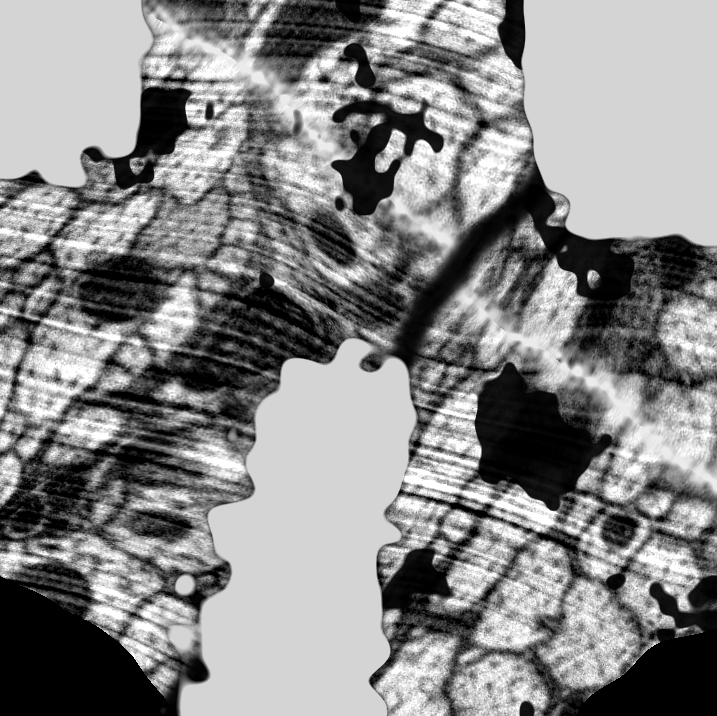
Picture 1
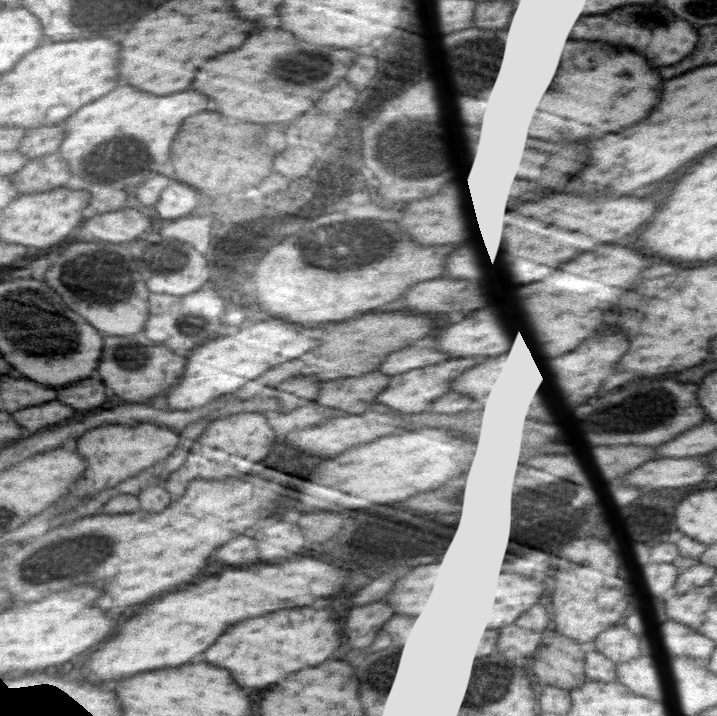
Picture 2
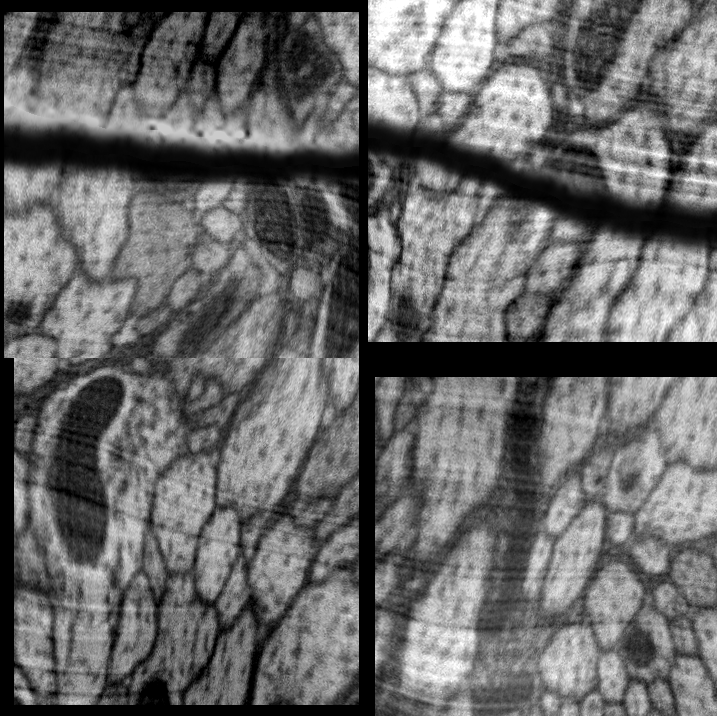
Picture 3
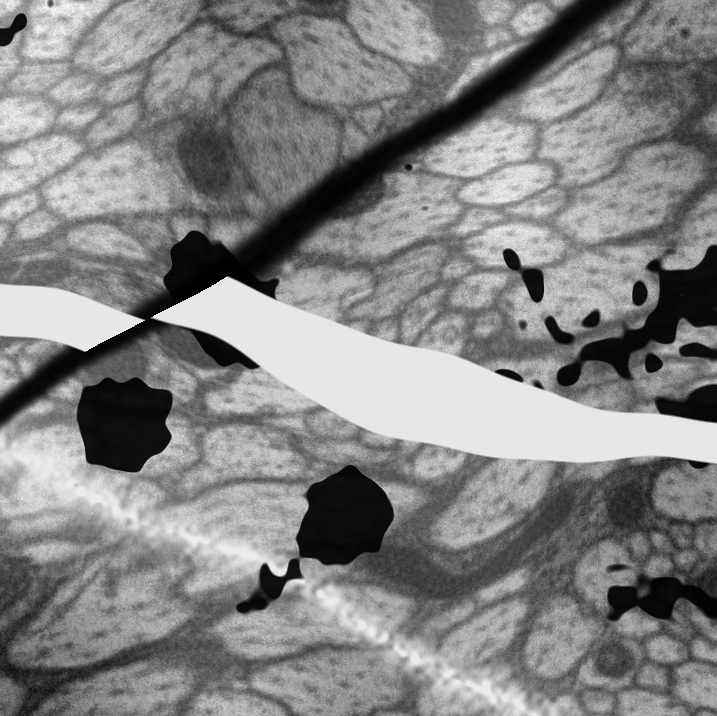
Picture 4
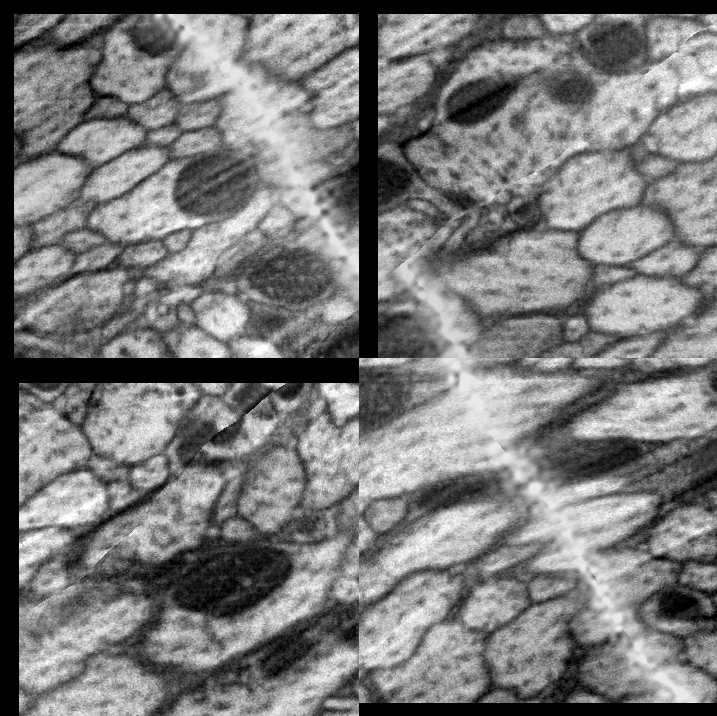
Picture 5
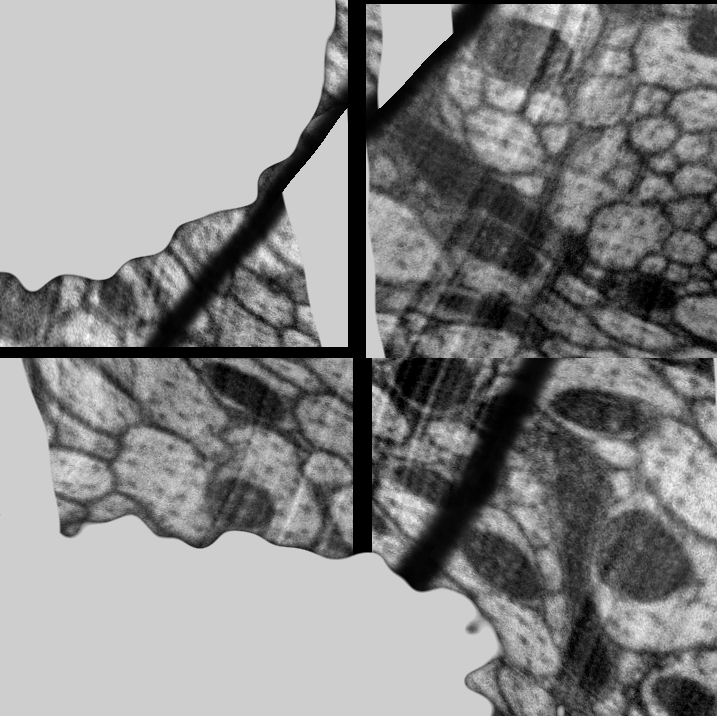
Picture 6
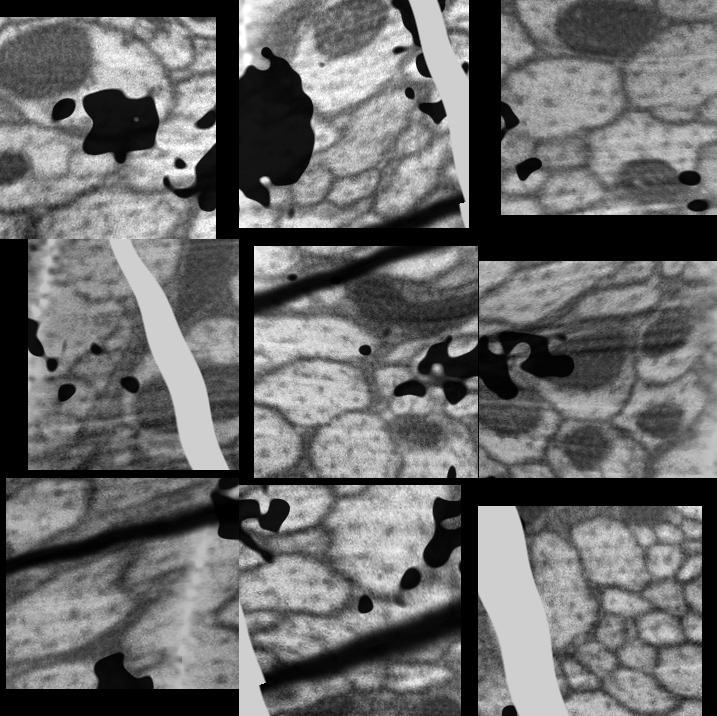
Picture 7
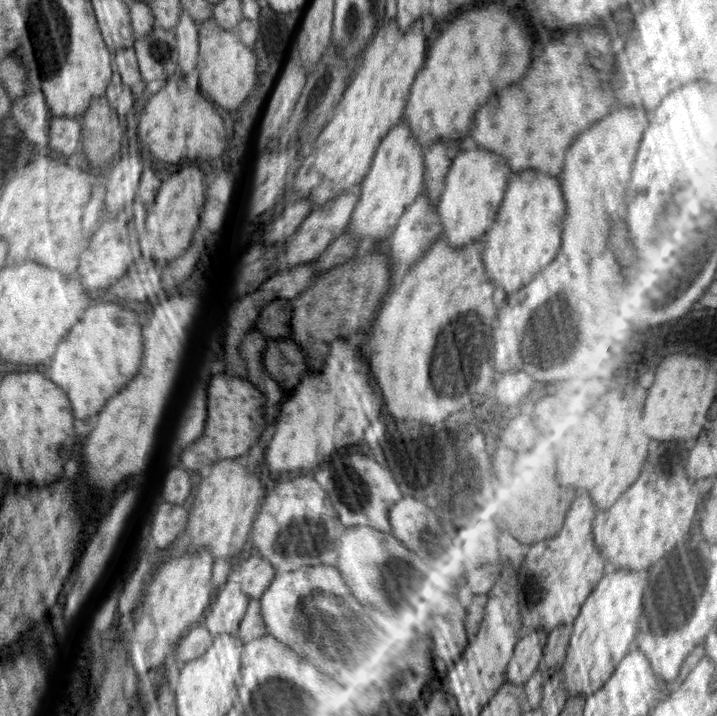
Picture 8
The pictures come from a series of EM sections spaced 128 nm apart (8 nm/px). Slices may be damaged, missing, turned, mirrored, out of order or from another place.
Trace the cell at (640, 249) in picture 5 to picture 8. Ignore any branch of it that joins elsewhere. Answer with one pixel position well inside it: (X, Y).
(473, 186)

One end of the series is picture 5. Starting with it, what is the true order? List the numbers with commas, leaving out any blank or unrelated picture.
5, 3, 1, 4, 8, 7, 2, 6

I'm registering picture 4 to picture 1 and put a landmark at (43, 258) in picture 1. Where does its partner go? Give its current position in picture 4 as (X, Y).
(158, 59)

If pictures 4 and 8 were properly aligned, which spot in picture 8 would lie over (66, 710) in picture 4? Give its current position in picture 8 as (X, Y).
(36, 572)

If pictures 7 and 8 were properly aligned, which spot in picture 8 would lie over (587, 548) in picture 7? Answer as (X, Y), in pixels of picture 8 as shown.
(225, 103)

